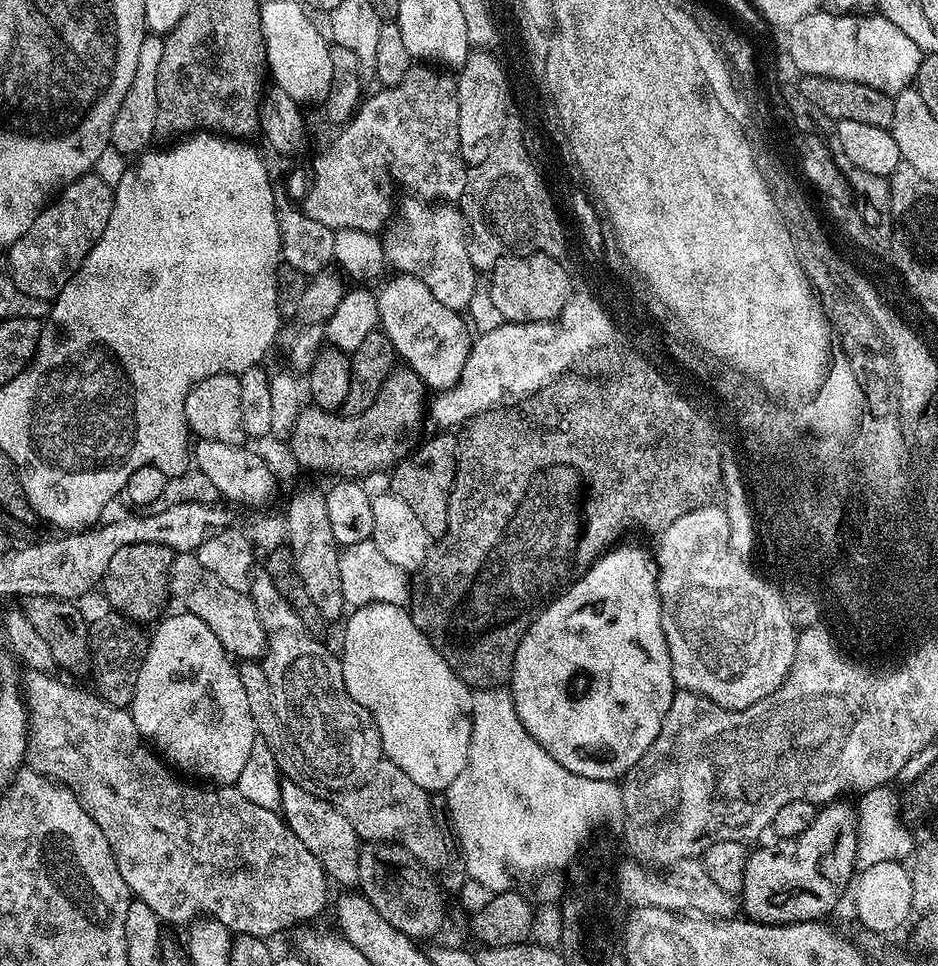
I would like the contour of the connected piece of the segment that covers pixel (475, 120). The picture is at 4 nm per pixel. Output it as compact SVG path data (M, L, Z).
M480 50L469 59L466 66L458 72L458 87L456 101L458 102L458 138L460 139L460 153L465 165L480 164L486 154L494 146L503 130L504 90L506 74L495 55L490 56L487 51Z

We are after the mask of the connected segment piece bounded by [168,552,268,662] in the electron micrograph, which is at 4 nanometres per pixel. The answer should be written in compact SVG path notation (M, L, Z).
M182 552L173 555L172 568L168 571L168 590L173 601L177 600L179 607L185 612L194 614L198 618L202 618L202 622L206 622L206 626L210 626L210 630L214 630L214 634L222 642L222 646L233 657L239 658L244 662L256 662L263 657L268 650L268 635L262 626L262 622L258 618L258 610L254 606L251 595L248 592L239 592L230 586L226 586L226 582L222 582L218 578L214 578L214 574L210 574L210 570L206 570L206 566L202 566L202 562L198 562L198 558L191 552Z

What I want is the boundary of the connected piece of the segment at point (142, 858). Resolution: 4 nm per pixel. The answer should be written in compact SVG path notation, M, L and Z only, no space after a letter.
M31 670L25 671L22 676L22 691L26 697L26 703L28 705L28 754L26 757L27 763L36 772L40 772L44 776L48 776L51 780L55 780L56 783L64 785L80 800L80 804L90 814L90 818L94 818L94 822L98 822L98 826L102 830L102 834L106 834L106 842L110 842L110 850L112 851L112 857L114 862L118 866L118 874L122 874L122 878L126 882L126 886L132 891L133 897L139 898L146 902L146 906L150 906L150 910L154 910L154 914L161 922L165 922L167 925L170 924L184 924L188 926L193 923L197 918L208 917L218 922L222 922L222 926L226 926L233 932L233 934L243 934L246 936L263 936L265 938L272 938L279 928L287 926L291 920L304 920L300 922L312 922L316 915L323 910L328 904L328 884L330 885L330 877L325 872L322 862L318 862L318 858L314 858L314 854L310 854L310 850L306 850L306 846L302 846L302 842L298 842L298 838L292 833L287 824L284 823L283 819L275 811L271 812L268 808L263 808L260 804L255 804L252 800L247 800L242 793L239 792L239 787L236 786L200 786L204 788L195 788L192 784L183 784L179 780L181 777L177 775L175 771L170 770L169 765L165 763L163 759L145 741L142 739L139 730L134 726L134 718L132 717L131 711L127 707L119 708L117 705L108 704L99 695L90 692L83 692L80 688L71 688L68 684L63 684L60 680L55 680L55 675L46 672L33 672Z

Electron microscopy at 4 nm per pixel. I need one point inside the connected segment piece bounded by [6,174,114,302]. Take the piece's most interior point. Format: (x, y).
(45, 258)

